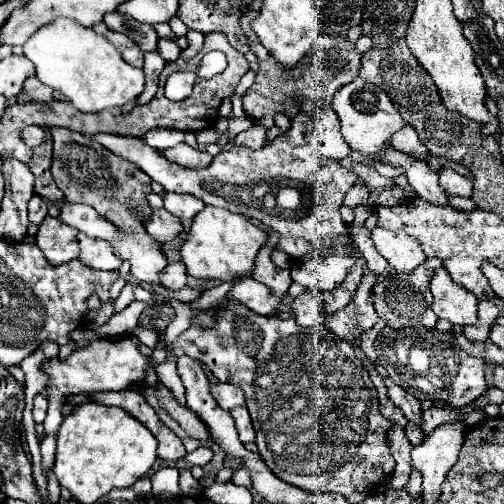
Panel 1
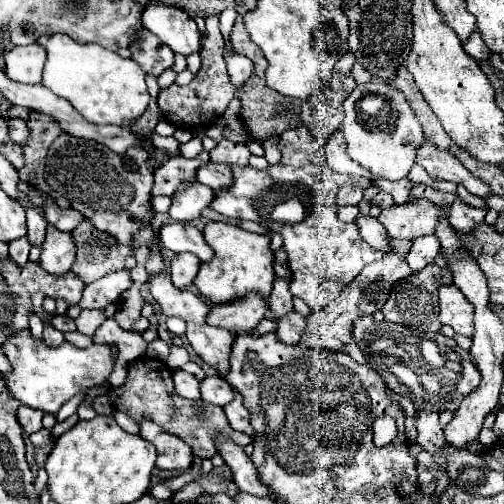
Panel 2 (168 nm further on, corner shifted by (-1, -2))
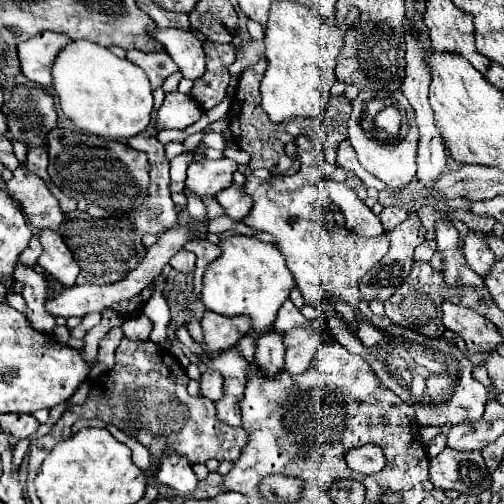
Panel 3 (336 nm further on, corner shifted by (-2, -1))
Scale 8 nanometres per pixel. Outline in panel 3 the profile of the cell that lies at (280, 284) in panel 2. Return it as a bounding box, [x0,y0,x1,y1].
[275,301,325,333]

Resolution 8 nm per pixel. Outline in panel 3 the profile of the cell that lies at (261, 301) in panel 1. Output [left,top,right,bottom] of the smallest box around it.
[199,311,251,353]

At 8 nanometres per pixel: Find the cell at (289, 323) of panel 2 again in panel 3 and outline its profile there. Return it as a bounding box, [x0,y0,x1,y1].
[253,333,285,377]

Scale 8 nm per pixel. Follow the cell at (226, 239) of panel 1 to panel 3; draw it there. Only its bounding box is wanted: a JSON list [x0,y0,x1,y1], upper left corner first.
[203,235,295,333]

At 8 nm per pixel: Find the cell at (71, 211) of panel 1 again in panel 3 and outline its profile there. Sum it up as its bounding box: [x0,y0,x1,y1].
[5,167,63,231]

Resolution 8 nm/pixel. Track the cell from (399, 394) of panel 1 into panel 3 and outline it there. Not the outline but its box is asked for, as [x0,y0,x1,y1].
[429,447,491,495]

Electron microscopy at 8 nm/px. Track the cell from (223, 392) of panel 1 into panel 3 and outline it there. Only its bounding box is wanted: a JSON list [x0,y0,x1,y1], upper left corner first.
[199,369,223,401]

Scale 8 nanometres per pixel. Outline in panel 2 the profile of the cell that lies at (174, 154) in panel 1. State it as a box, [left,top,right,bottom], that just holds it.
[198,162,232,190]

